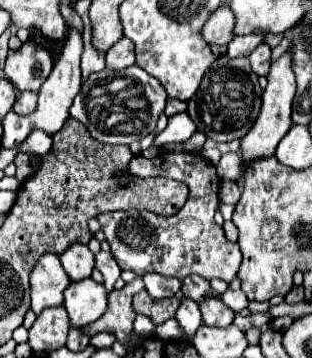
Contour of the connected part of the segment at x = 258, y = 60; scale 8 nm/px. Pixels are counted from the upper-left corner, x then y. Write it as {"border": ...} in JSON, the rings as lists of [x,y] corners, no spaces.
{"border":[[[260,43],[252,53],[250,53],[250,65],[252,65],[252,71],[258,73],[258,75],[268,75],[268,69],[270,69],[270,47],[266,43]]]}

